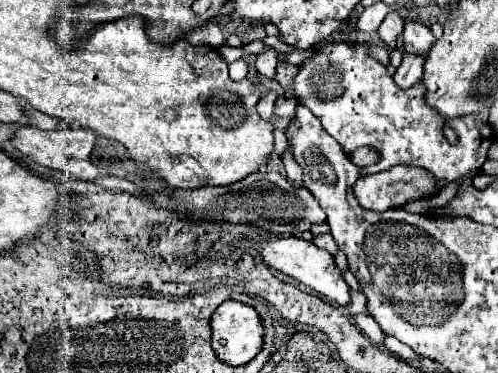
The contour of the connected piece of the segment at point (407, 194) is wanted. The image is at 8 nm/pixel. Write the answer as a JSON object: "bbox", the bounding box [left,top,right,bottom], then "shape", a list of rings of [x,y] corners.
{"bbox":[355,165,437,211],"shape":[[[395,165],[387,171],[379,171],[375,175],[365,175],[355,183],[355,195],[359,199],[359,203],[365,209],[373,209],[373,211],[387,211],[393,207],[403,207],[409,201],[417,201],[417,199],[425,199],[437,193],[437,181],[433,177],[433,173],[429,173],[427,169],[421,167],[403,167],[403,165]]]}

